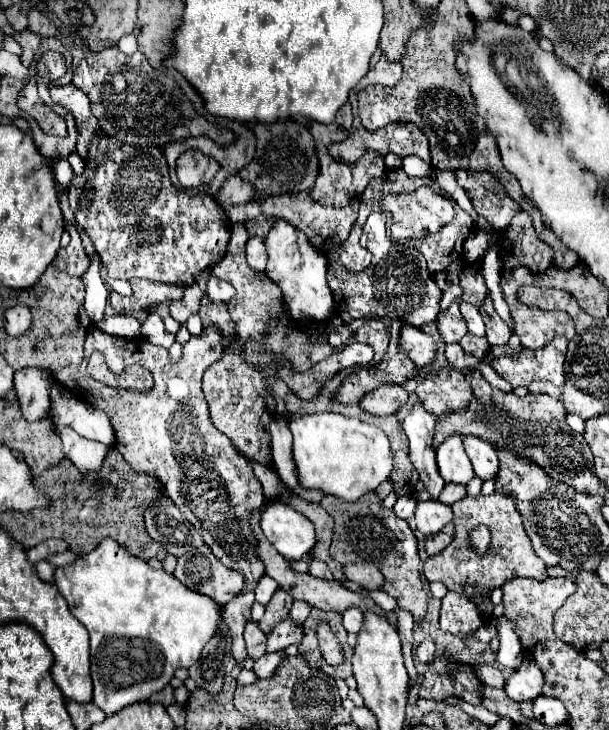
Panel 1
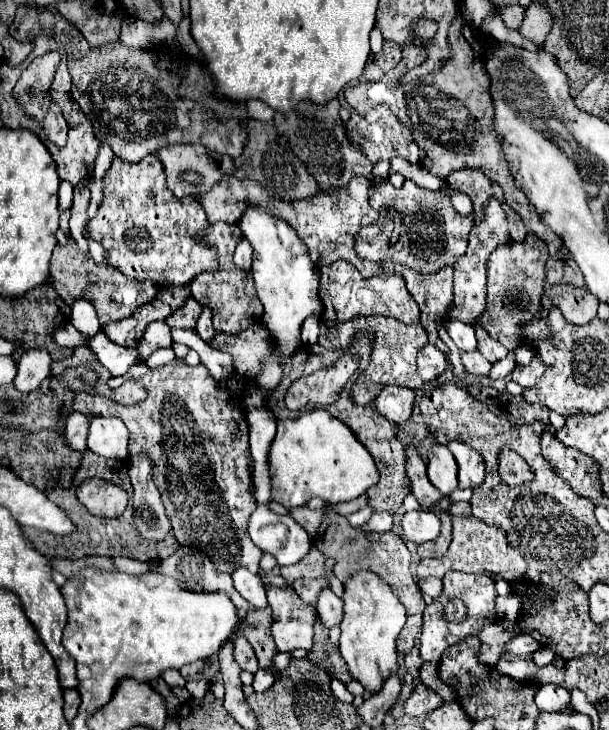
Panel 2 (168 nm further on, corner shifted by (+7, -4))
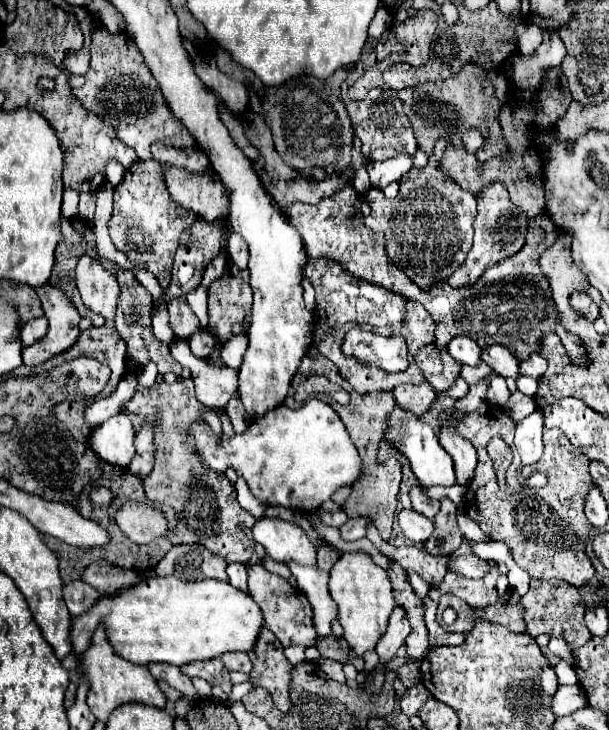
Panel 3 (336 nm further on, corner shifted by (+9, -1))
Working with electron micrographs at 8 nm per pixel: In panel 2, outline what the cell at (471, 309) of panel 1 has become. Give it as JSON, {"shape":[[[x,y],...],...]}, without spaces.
{"shape":[[[450,321],[448,333],[450,333],[452,341],[458,345],[458,349],[462,349],[462,351],[474,351],[476,349],[476,335],[474,335],[472,325],[466,325],[462,321]]]}

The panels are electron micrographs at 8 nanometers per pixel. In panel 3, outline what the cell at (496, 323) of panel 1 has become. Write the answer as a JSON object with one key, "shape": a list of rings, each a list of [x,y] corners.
{"shape":[[[490,346],[482,350],[482,360],[502,378],[518,378],[518,360],[502,346]]]}

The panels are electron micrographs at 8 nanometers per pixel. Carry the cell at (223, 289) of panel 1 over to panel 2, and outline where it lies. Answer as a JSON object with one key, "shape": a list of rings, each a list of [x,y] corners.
{"shape":[[[202,307],[202,315],[196,323],[196,333],[200,335],[202,341],[210,341],[210,337],[214,337],[214,327],[212,327],[212,309],[210,307]]]}

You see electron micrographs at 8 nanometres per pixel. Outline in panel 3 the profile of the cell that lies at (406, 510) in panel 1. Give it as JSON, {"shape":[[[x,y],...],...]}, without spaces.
{"shape":[[[348,518],[348,522],[346,522],[344,526],[340,526],[340,536],[342,536],[342,540],[354,542],[354,540],[362,538],[364,532],[366,532],[366,522],[368,522],[368,520],[364,520],[364,518],[356,518],[356,520]]]}

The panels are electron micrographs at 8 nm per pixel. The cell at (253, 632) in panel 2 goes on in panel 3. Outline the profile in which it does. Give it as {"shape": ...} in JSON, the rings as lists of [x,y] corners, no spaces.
{"shape":[[[268,628],[260,632],[256,648],[250,652],[250,660],[254,664],[250,672],[252,684],[266,688],[272,694],[276,708],[288,714],[292,664],[286,660],[282,644],[276,640],[276,636]]]}

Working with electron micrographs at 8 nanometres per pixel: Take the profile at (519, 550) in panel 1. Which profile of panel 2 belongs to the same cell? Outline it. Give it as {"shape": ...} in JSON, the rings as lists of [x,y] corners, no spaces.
{"shape":[[[452,515],[452,525],[454,525],[454,533],[452,533],[452,543],[450,543],[448,553],[438,559],[420,559],[420,563],[416,567],[418,579],[424,579],[424,577],[442,579],[448,571],[489,573],[495,580],[504,579],[509,582],[526,576],[526,562],[518,551],[514,551],[510,547],[504,529],[500,529],[496,525],[488,525],[474,515],[470,515],[470,517]]]}

